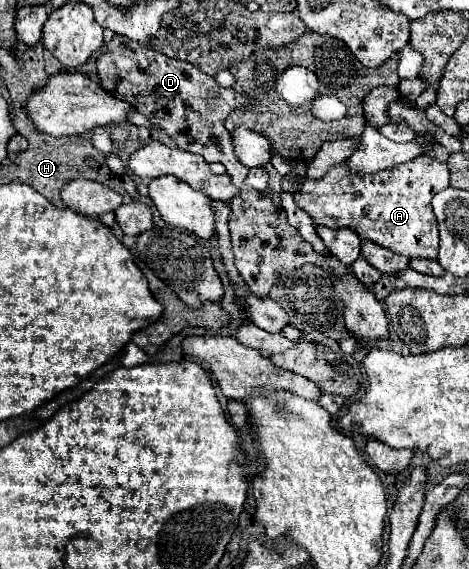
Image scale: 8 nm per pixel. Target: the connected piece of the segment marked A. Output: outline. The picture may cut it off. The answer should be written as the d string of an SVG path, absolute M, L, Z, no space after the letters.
M431 156L387 168L375 174L353 174L345 162L329 168L321 180L305 180L295 202L319 226L351 228L363 240L375 242L407 258L437 258L439 228L431 198L449 186L449 168Z

